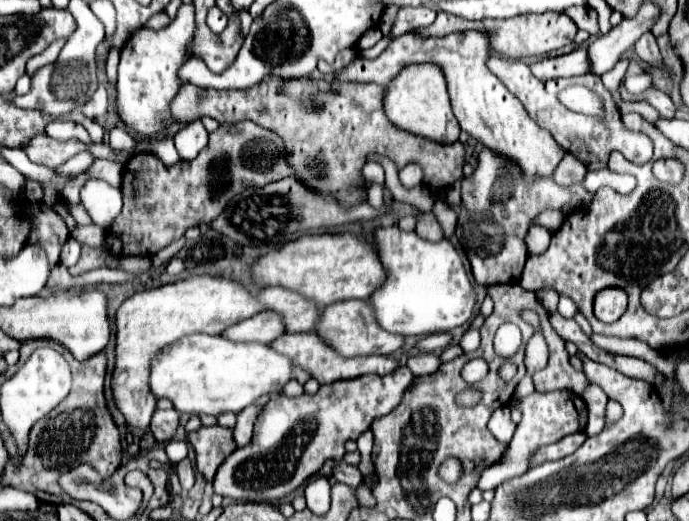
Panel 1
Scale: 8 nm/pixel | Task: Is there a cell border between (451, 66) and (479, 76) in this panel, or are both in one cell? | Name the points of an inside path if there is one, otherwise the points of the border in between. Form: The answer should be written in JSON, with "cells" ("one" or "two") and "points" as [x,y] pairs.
{"cells":"one","points":[[462,79]]}

